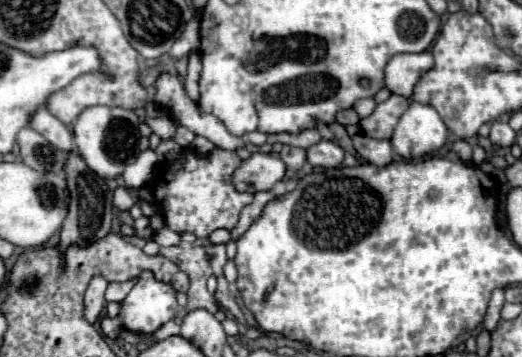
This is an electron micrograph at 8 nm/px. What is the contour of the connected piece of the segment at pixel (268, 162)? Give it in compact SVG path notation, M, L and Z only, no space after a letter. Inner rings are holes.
M252 154L248 160L242 160L242 166L234 172L234 184L238 186L238 190L250 190L252 194L262 192L262 190L272 190L276 182L280 182L286 176L286 164L282 162L282 158L274 156L274 154Z

